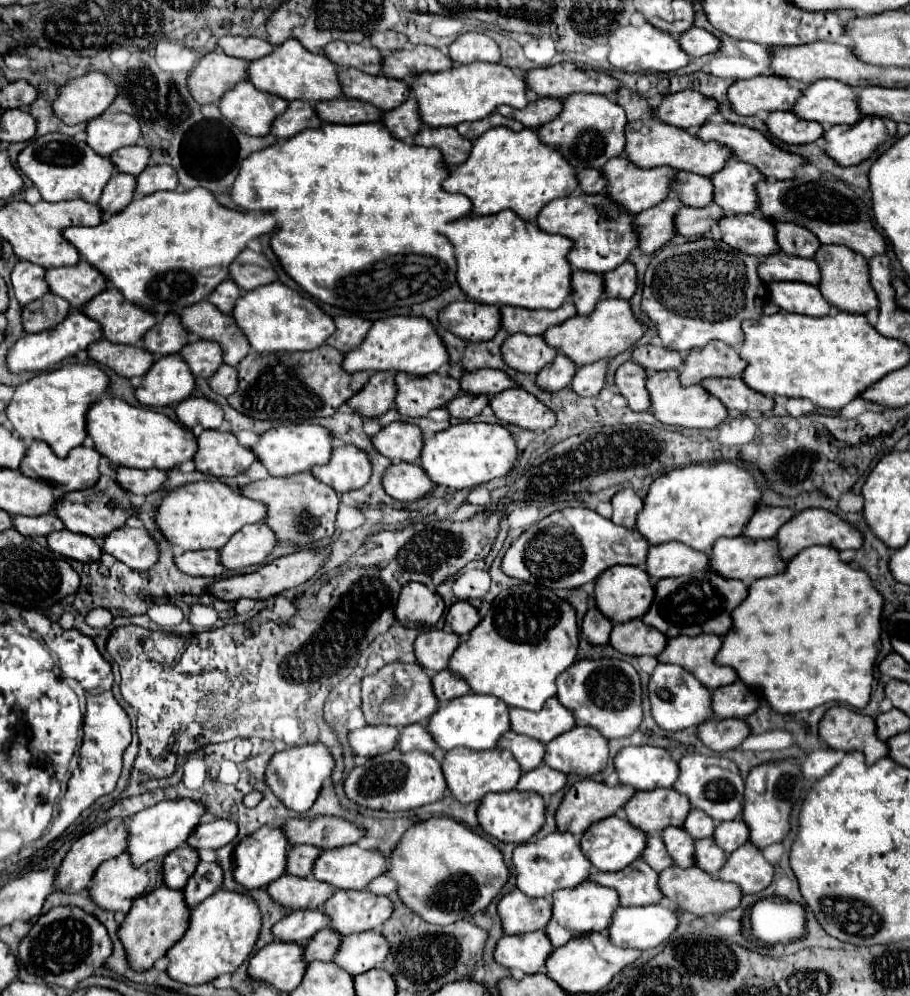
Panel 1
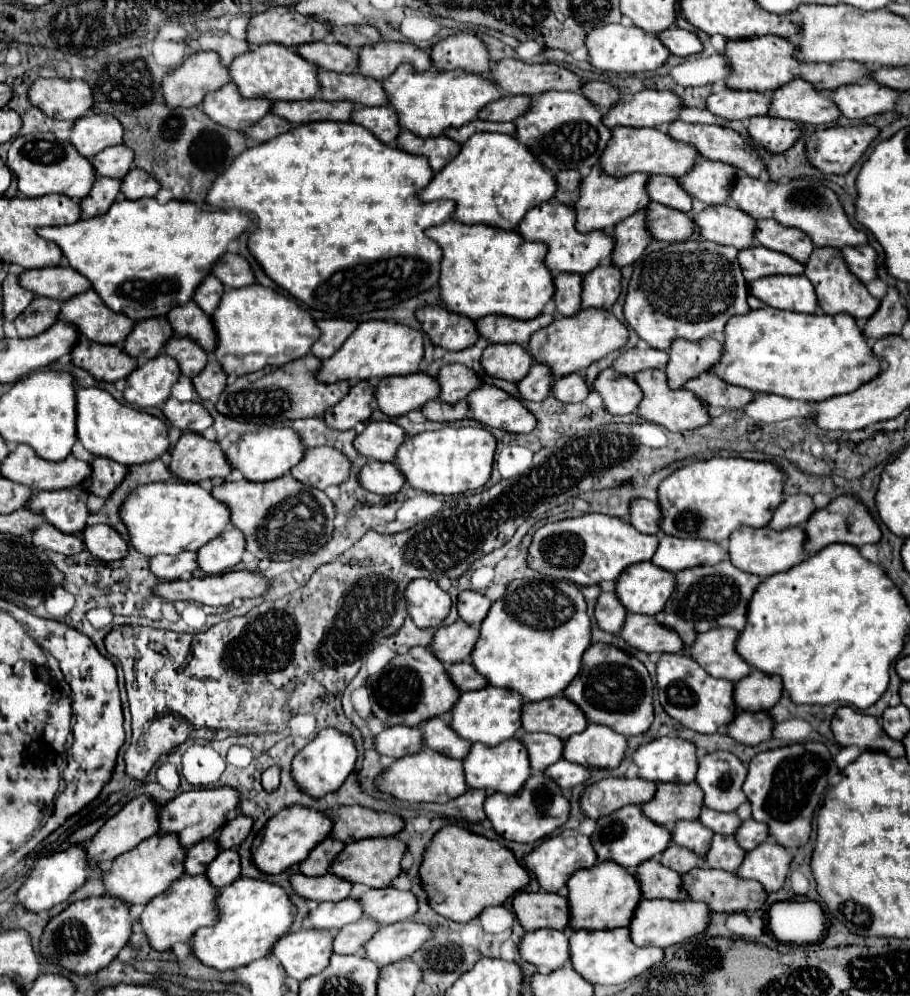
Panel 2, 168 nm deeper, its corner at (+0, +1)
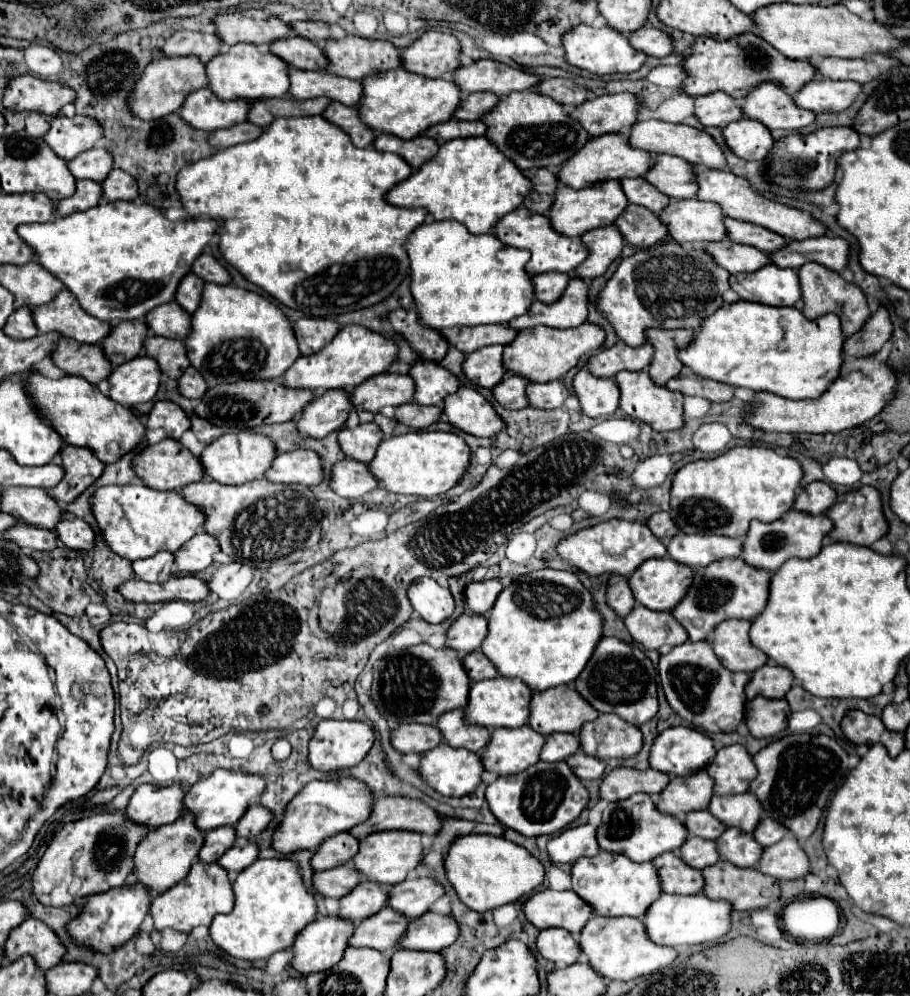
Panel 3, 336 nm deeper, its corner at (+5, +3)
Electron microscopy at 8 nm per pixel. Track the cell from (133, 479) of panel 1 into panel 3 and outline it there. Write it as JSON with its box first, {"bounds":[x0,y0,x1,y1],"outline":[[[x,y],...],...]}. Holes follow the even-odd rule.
{"bounds":[48,445,104,505],"outline":[[[64,445],[60,451],[64,479],[48,489],[50,497],[60,505],[74,501],[86,487],[90,487],[104,471],[104,463],[90,451],[74,445]]]}

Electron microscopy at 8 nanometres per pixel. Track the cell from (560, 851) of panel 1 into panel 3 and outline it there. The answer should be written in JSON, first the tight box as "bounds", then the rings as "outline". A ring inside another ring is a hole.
{"bounds":[548,825,600,863],"outline":[[[592,825],[568,827],[548,843],[548,855],[556,863],[572,863],[578,857],[598,855],[598,851],[600,847],[596,841],[596,827]]]}

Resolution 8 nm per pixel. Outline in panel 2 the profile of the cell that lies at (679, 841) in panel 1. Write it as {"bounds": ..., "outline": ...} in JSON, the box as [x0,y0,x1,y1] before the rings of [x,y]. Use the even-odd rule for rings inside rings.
{"bounds":[671,821,713,855],"outline":[[[677,821],[675,827],[671,829],[671,835],[673,835],[673,843],[691,849],[693,853],[705,855],[711,845],[713,831],[703,827],[699,821]]]}

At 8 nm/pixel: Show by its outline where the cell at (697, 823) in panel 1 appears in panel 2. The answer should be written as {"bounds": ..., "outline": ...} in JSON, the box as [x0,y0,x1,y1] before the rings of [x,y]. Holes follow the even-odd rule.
{"bounds":[699,807,741,835],"outline":[[[707,807],[701,809],[699,821],[713,833],[723,833],[723,835],[733,835],[735,829],[741,825],[741,819],[737,817],[737,813],[717,813]]]}

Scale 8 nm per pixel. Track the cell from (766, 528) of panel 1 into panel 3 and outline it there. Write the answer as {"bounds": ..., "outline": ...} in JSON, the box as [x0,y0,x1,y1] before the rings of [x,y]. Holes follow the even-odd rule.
{"bounds":[794,481,838,515],"outline":[[[814,481],[814,483],[806,485],[802,489],[802,493],[796,497],[794,509],[818,515],[818,513],[826,513],[828,507],[832,507],[836,503],[836,499],[838,499],[838,495],[832,485],[828,485],[826,481]]]}

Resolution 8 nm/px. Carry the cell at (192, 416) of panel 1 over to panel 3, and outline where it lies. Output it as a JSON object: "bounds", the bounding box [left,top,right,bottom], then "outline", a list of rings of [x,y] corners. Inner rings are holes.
{"bounds":[146,401,190,439],"outline":[[[156,401],[152,411],[148,413],[146,429],[160,429],[160,427],[166,431],[166,437],[180,439],[180,435],[190,429],[190,419],[176,403]]]}

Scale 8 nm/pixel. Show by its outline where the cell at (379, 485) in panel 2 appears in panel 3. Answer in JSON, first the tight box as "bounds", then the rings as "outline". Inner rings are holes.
{"bounds":[330,459,378,499],"outline":[[[354,459],[338,461],[330,471],[330,489],[340,497],[358,499],[376,487],[378,481],[370,475],[368,467]]]}

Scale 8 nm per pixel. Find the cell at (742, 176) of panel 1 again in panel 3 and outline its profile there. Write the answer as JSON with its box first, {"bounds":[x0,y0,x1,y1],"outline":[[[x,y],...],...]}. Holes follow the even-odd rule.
{"bounds":[642,155,698,199],"outline":[[[654,155],[652,167],[642,179],[672,199],[688,199],[698,191],[692,165],[674,155]]]}

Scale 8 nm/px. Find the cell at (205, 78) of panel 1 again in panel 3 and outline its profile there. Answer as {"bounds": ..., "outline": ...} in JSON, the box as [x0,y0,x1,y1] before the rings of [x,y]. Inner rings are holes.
{"bounds":[128,57,206,121],"outline":[[[162,57],[152,61],[142,75],[134,81],[132,89],[128,91],[128,111],[142,119],[142,121],[154,121],[168,113],[174,113],[180,109],[182,99],[196,91],[206,87],[206,67],[196,57]]]}

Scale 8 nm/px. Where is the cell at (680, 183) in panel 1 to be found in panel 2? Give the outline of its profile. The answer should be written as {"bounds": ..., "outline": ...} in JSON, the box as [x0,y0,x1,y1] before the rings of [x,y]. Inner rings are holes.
{"bounds":[647,175,693,213],"outline":[[[651,175],[647,183],[647,191],[651,195],[651,201],[669,205],[673,209],[689,213],[693,207],[693,197],[689,197],[687,191],[679,185],[675,177],[663,177],[663,175]]]}

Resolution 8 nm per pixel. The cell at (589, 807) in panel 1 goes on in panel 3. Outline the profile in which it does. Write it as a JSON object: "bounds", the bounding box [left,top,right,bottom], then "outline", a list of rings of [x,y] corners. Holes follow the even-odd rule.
{"bounds":[600,767,670,801],"outline":[[[616,767],[610,771],[600,787],[600,797],[606,801],[622,801],[634,793],[660,793],[670,783],[668,775],[662,775],[654,769],[634,769],[634,767]]]}

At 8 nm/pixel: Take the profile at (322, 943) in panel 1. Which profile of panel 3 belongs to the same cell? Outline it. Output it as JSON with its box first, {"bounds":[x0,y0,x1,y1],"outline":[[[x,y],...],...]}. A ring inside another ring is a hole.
{"bounds":[350,907,408,949],"outline":[[[384,907],[380,913],[364,919],[358,923],[354,937],[350,939],[352,947],[370,947],[370,949],[392,949],[398,947],[402,933],[406,933],[408,927],[408,917]]]}

